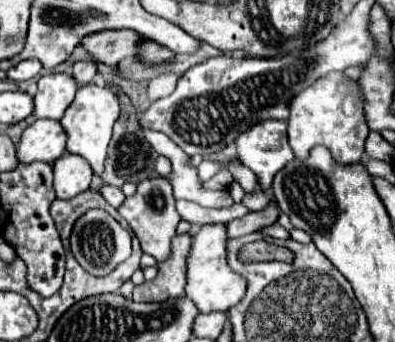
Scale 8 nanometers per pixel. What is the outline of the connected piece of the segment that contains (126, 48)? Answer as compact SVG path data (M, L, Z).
M127 28L123 30L103 30L95 32L91 36L83 38L83 46L89 50L89 54L107 66L117 66L125 58L137 56L137 46L147 40L139 32L131 32Z

